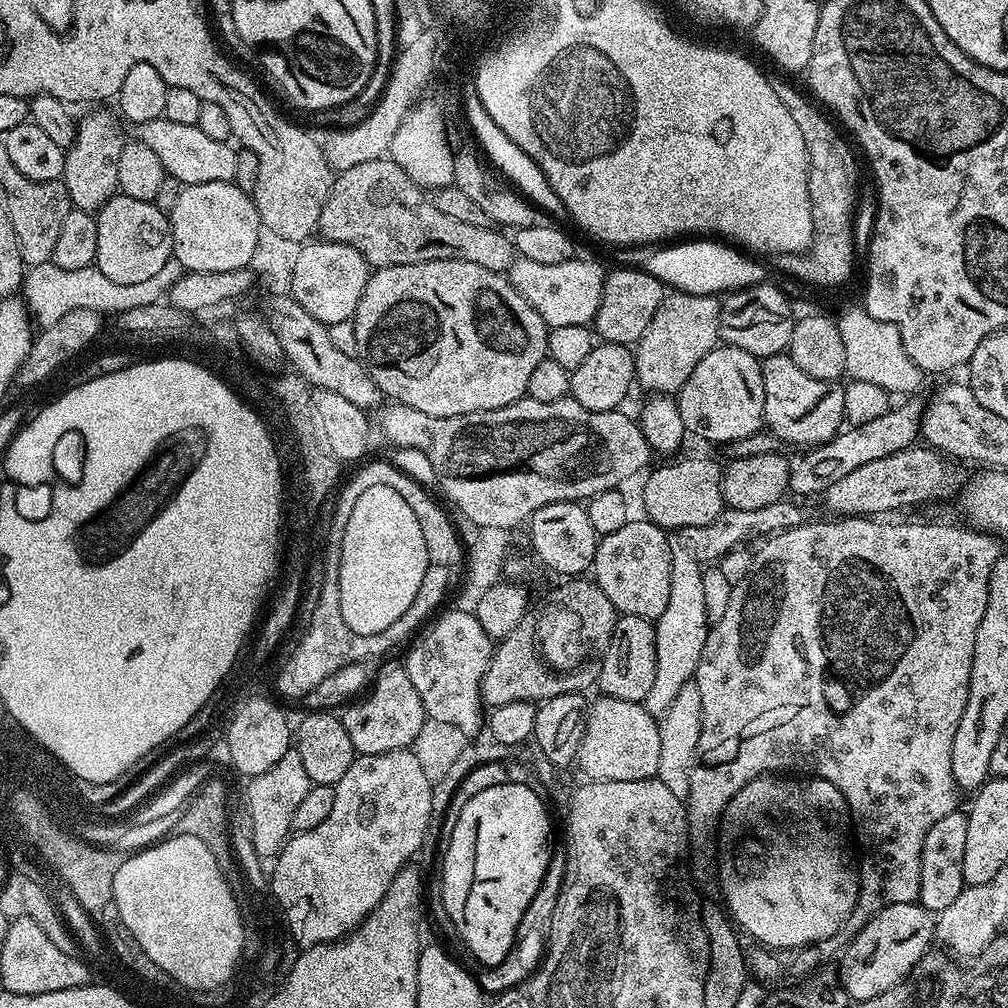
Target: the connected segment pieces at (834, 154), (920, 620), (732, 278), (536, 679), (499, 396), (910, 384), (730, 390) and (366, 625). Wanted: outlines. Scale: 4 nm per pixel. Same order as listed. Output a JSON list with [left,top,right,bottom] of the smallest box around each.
[[772,78,856,288],[686,516,1002,990],[615,238,767,296],[480,578,618,709],[354,260,549,416],[838,306,922,394],[678,346,764,446],[339,484,430,634]]

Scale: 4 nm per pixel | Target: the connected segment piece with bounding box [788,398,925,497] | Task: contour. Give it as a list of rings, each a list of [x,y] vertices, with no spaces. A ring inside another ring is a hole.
[[[908,398],[905,404],[889,407],[882,418],[873,418],[863,426],[845,427],[837,432],[833,440],[828,440],[825,444],[815,445],[800,461],[795,461],[790,470],[789,489],[797,497],[816,496],[819,497],[838,478],[846,478],[846,474],[851,474],[853,470],[858,470],[858,466],[866,466],[866,462],[875,462],[878,458],[886,458],[886,454],[898,454],[898,450],[913,447],[917,443],[922,432],[922,417],[925,405]]]

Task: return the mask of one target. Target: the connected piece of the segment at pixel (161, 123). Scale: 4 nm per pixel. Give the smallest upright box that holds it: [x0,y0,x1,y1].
[131,118,237,186]

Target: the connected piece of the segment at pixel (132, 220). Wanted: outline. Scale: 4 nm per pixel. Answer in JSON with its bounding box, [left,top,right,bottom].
[94,194,173,284]

